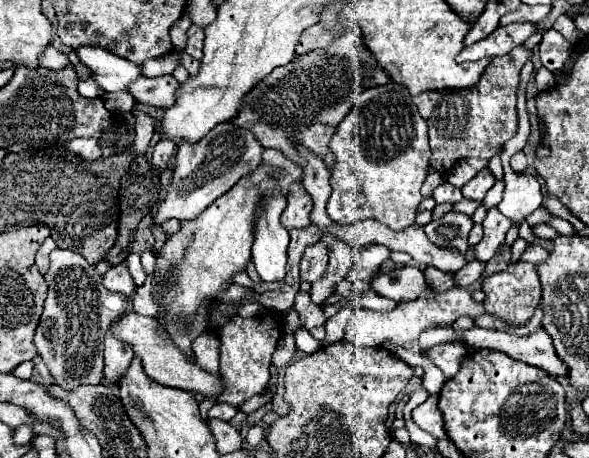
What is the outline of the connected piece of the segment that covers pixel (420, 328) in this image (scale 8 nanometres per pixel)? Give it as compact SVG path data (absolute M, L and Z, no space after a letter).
M459 285L447 289L447 291L437 291L427 287L417 299L413 301L403 301L399 303L393 311L379 313L371 309L355 309L355 315L351 317L351 323L347 327L347 339L355 345L381 345L385 341L391 341L393 345L399 347L409 347L411 343L417 343L419 335L427 329L433 327L451 327L459 317L479 317L485 313L483 303L477 303L471 293Z

